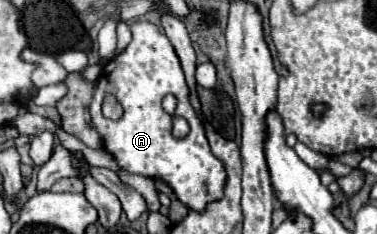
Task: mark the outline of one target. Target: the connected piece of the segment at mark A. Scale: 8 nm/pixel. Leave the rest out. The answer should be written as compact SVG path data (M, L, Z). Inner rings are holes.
M135 21L131 25L133 39L123 53L109 61L95 87L93 103L91 103L91 119L95 129L103 139L103 149L117 161L117 165L133 175L143 175L151 179L165 181L177 195L177 199L191 211L203 213L209 203L219 201L223 197L227 173L223 161L219 161L209 147L205 137L205 127L191 107L189 101L189 85L185 83L185 75L179 63L179 57L165 37L165 33L147 21ZM105 95L115 95L123 107L123 117L111 121L101 113L101 101ZM165 95L177 97L175 115L183 115L189 121L189 135L179 139L173 137L173 115L165 113L161 101Z

